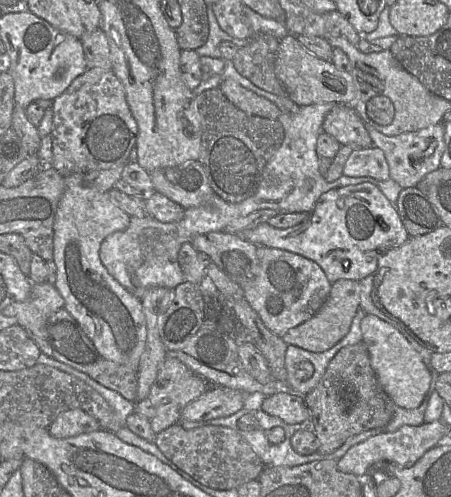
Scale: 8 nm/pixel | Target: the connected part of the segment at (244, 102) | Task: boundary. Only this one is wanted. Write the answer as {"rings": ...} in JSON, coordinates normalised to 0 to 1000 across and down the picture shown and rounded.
{"rings":[[[499,159],[486,179],[519,213],[550,231],[614,241],[623,229],[608,207],[537,175],[514,159]]]}

